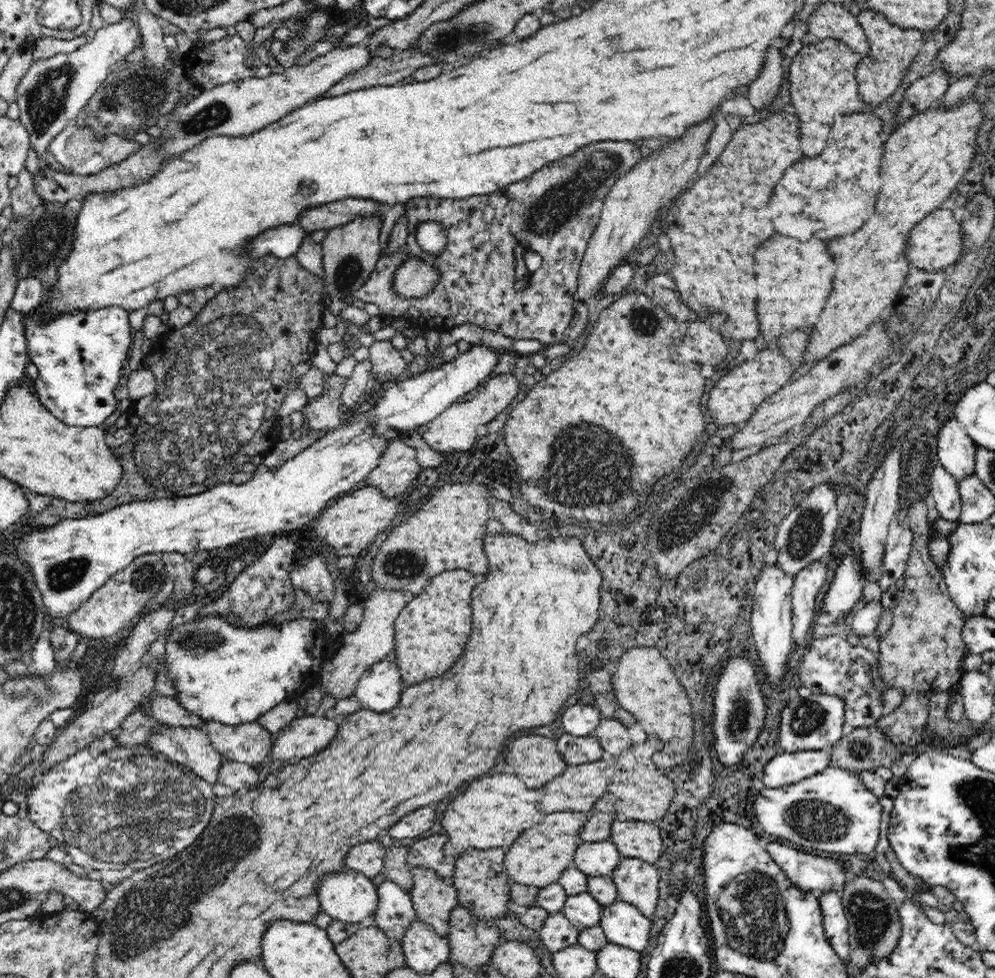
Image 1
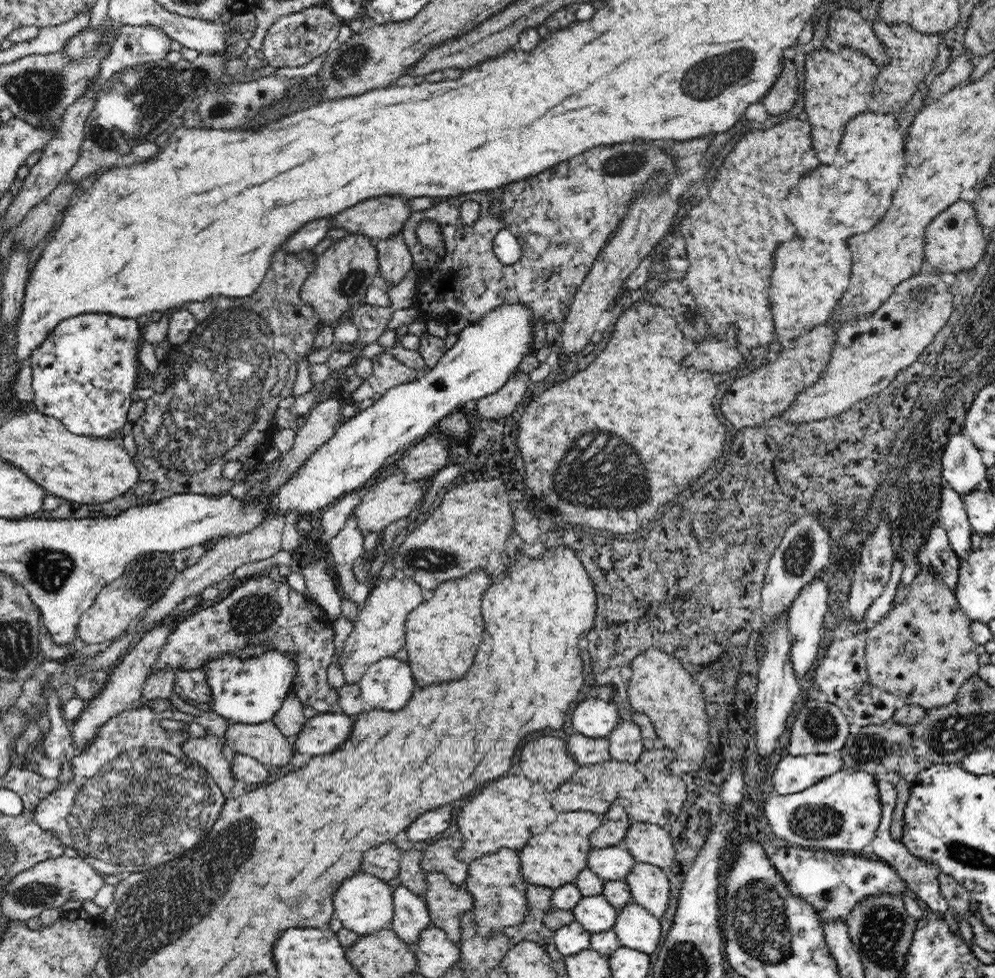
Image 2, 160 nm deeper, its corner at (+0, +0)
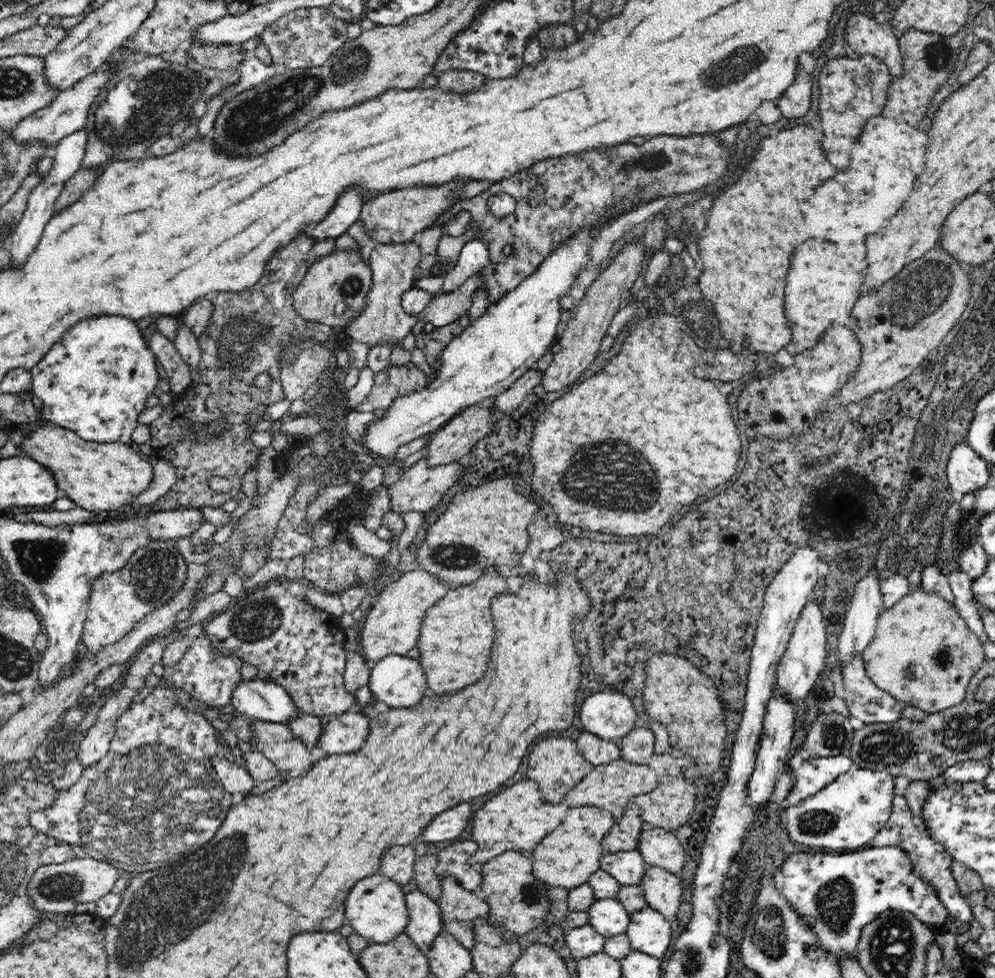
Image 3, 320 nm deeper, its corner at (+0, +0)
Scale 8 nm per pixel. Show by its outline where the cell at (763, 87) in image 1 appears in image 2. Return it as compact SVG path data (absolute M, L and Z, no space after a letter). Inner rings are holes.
M786 60L784 70L780 72L778 80L770 86L768 94L762 98L761 103L772 116L778 116L791 110L800 98L800 80L794 64Z

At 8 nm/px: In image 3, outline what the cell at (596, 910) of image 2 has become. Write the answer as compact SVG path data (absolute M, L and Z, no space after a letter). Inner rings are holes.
M616 898L597 899L587 910L588 923L607 938L626 934L631 914Z

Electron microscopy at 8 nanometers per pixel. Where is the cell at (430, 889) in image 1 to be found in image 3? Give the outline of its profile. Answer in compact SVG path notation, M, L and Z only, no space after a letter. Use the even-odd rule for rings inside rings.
M453 876L440 880L440 896L436 902L440 906L443 931L450 933L469 951L474 948L474 918L487 917L490 905L466 890Z

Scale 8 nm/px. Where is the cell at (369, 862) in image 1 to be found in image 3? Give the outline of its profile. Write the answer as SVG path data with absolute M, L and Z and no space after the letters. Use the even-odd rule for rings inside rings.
M394 846L382 858L379 874L386 875L399 885L408 884L414 878L417 856L414 846Z

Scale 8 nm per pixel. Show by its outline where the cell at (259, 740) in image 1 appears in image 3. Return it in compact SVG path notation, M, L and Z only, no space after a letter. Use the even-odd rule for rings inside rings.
M251 722L253 750L258 750L280 771L287 771L288 780L306 775L315 764L310 748L304 745L286 725L277 722Z

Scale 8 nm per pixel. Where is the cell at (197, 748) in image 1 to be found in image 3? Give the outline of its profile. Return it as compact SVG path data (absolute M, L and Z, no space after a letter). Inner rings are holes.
M212 756L211 764L219 776L220 783L229 793L240 792L247 796L254 788L256 781L249 776L248 770L242 763L232 763L220 756Z

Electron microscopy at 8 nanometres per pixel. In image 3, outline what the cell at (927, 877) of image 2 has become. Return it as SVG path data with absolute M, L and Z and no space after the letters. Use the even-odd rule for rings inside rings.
M895 795L892 800L890 818L886 826L882 827L875 834L870 846L883 847L894 845L906 851L910 861L913 862L913 872L916 872L922 881L926 881L930 883L932 887L938 889L938 899L942 900L944 907L950 911L950 915L952 915L958 923L965 926L969 922L972 922L972 920L976 920L976 917L974 917L974 911L972 911L968 899L960 893L958 883L956 883L956 879L954 879L951 870L953 859L942 843L934 841L928 833L923 832L917 821L918 820L910 814L910 807L908 807L905 798Z

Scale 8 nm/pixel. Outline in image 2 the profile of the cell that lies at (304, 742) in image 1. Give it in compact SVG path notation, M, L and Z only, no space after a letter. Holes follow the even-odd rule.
M319 714L307 720L302 733L295 739L294 752L320 756L330 754L346 743L353 730L352 718L343 714Z

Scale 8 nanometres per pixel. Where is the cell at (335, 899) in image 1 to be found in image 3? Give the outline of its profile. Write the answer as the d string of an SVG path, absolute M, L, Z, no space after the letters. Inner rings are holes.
M386 875L370 876L370 878L358 882L346 898L344 914L347 923L370 943L388 944L398 934L404 933L408 922L410 922L410 913L408 913L404 896L401 885Z

